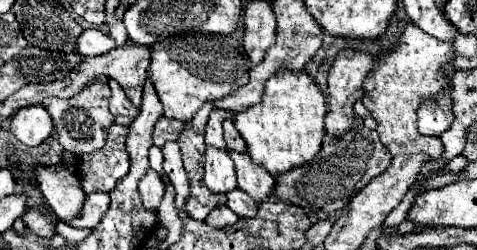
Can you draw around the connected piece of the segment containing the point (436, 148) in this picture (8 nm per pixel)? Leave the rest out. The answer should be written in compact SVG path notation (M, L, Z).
M416 24L404 26L402 36L392 50L372 56L372 72L364 80L362 102L378 122L376 132L380 134L380 140L392 152L392 156L406 152L428 154L433 159L442 156L444 144L440 142L440 138L428 138L418 132L416 110L424 96L438 94L446 88L446 76L442 68L454 56L456 54L452 50L452 42L440 42L438 38L432 38L430 34L420 30Z

